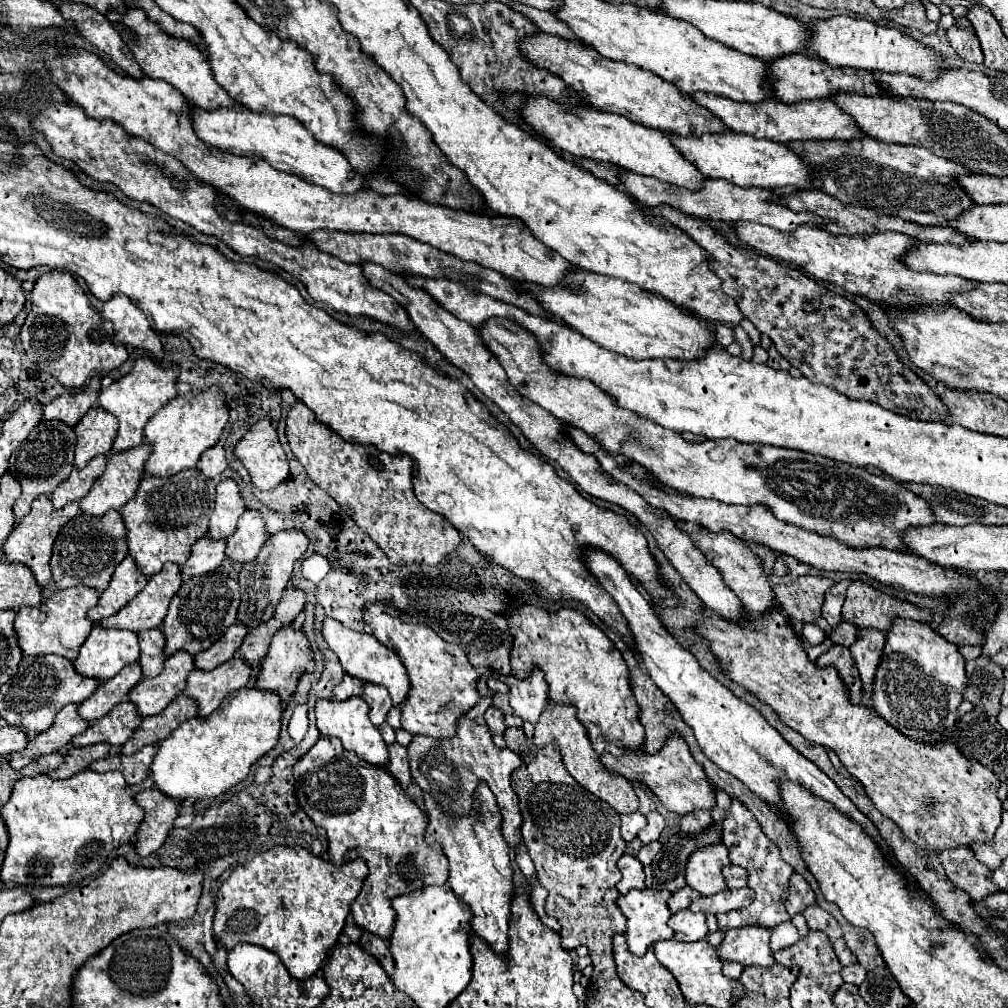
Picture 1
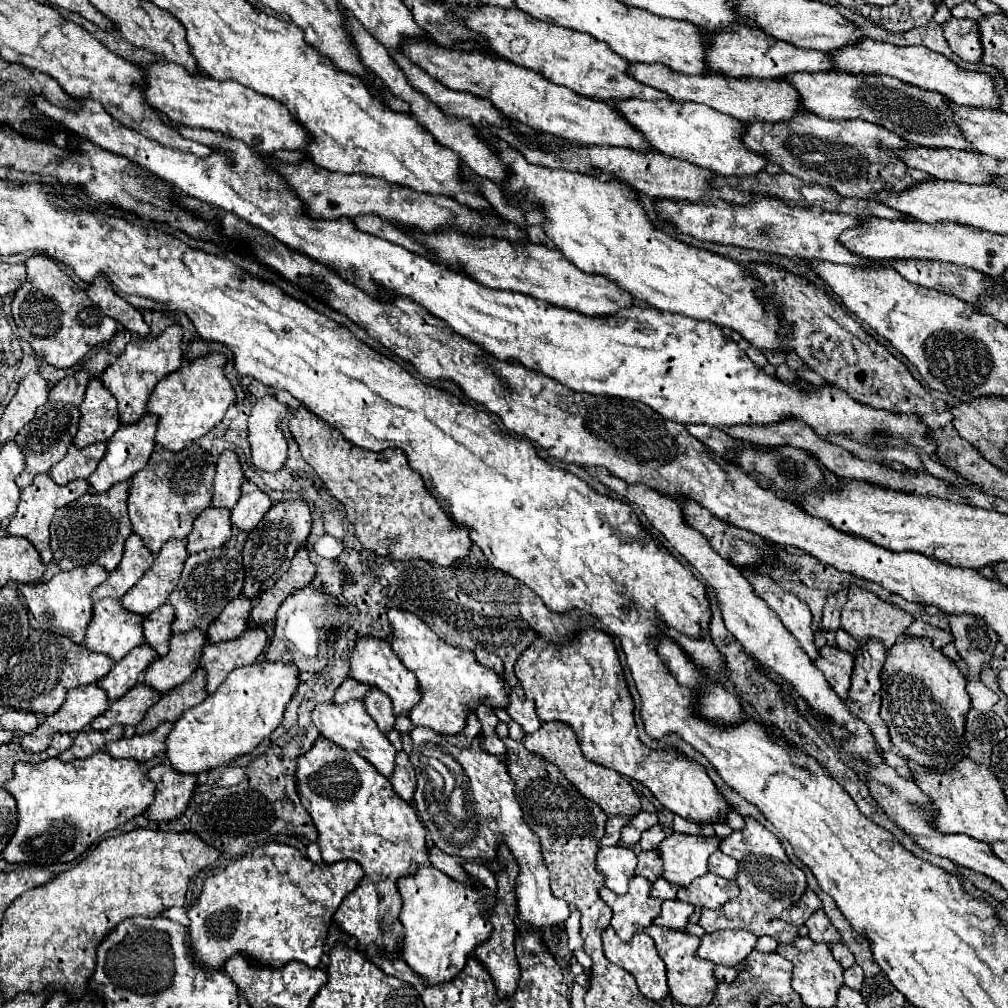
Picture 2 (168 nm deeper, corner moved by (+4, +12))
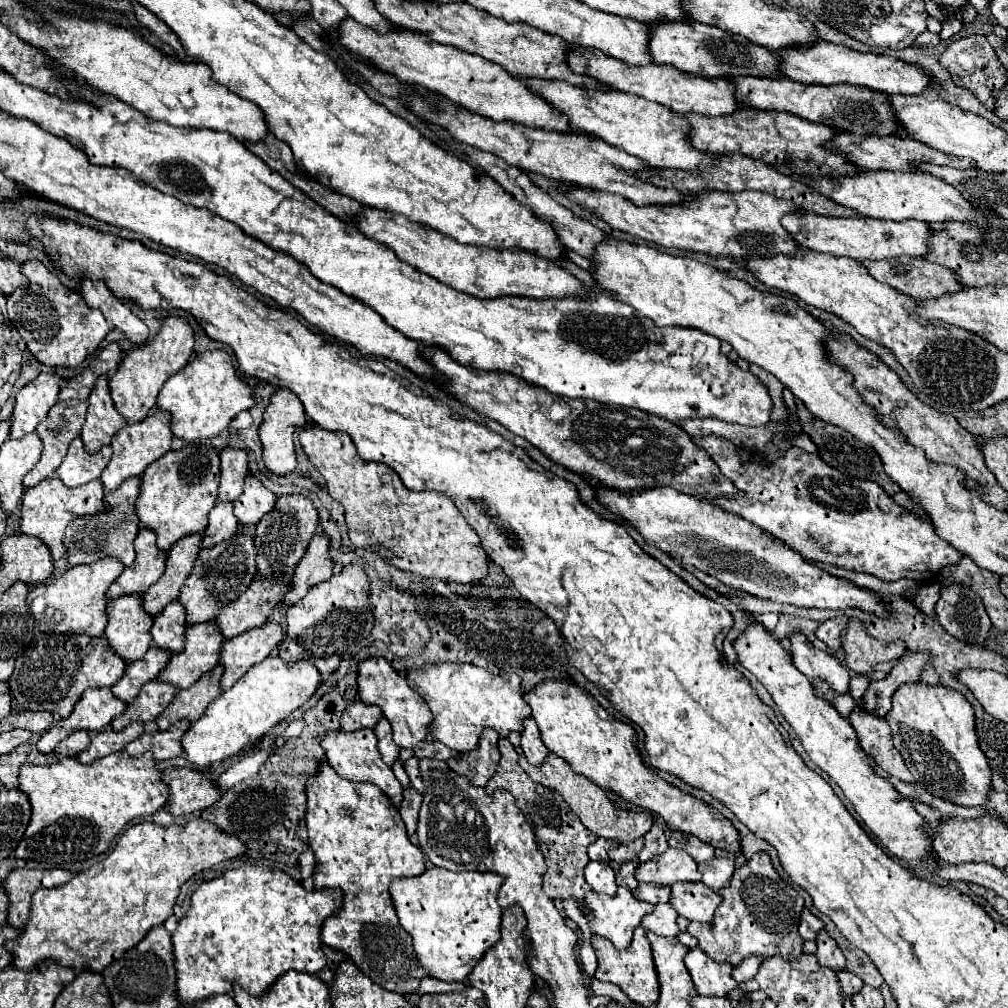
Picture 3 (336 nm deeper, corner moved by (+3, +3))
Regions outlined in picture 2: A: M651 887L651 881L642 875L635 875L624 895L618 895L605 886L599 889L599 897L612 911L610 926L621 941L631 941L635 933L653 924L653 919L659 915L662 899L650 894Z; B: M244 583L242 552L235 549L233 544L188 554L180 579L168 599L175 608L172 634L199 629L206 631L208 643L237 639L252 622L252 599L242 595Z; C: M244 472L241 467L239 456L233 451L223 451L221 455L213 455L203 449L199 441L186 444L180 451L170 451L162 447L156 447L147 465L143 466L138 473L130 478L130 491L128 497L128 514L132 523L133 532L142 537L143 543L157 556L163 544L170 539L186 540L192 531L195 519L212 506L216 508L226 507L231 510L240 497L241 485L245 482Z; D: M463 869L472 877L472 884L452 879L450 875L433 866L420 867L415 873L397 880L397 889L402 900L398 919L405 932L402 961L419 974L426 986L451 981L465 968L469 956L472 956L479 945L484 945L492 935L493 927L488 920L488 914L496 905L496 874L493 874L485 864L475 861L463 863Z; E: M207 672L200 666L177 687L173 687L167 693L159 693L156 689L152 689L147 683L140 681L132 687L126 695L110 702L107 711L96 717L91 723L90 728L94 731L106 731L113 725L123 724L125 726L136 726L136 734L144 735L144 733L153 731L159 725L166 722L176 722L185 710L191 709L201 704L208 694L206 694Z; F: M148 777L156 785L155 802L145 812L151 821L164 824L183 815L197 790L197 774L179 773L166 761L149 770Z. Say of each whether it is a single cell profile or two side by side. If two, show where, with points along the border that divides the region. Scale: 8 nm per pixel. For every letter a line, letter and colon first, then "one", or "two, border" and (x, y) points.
A: one
B: two, border (241, 594), (235, 596), (222, 609), (207, 626), (206, 630)
C: two, border (217, 456), (212, 480), (212, 505)
D: one
E: two, border (162, 694), (147, 710), (135, 725)
F: one

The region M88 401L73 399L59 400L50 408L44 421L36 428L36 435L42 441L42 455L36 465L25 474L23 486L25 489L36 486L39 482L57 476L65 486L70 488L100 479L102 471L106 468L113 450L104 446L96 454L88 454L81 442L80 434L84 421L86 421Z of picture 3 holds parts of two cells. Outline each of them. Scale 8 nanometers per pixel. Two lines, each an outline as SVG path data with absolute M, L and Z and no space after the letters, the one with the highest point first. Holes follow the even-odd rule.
M73 399L59 400L50 408L44 421L36 428L36 435L42 441L42 455L36 465L25 474L23 486L25 489L36 486L39 482L56 476L56 470L62 464L73 440L80 437L82 426L86 421L88 401Z
M76 438L70 444L68 453L56 470L56 476L70 488L83 486L92 480L100 479L112 454L113 450L110 446L104 446L96 454L88 454L81 438Z

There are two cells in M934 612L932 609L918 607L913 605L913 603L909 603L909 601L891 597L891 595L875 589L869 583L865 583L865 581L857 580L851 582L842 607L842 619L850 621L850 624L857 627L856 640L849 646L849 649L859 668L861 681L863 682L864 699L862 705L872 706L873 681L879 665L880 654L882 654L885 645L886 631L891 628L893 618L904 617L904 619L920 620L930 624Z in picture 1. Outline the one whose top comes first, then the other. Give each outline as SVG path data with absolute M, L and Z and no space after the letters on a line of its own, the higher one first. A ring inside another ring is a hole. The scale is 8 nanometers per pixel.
M852 581L847 589L842 619L850 621L857 628L874 628L886 632L895 617L904 617L924 623L931 623L934 610L925 609L896 599L865 581Z
M857 628L856 640L849 646L863 682L864 699L862 705L872 706L873 681L885 640L886 632L880 629Z

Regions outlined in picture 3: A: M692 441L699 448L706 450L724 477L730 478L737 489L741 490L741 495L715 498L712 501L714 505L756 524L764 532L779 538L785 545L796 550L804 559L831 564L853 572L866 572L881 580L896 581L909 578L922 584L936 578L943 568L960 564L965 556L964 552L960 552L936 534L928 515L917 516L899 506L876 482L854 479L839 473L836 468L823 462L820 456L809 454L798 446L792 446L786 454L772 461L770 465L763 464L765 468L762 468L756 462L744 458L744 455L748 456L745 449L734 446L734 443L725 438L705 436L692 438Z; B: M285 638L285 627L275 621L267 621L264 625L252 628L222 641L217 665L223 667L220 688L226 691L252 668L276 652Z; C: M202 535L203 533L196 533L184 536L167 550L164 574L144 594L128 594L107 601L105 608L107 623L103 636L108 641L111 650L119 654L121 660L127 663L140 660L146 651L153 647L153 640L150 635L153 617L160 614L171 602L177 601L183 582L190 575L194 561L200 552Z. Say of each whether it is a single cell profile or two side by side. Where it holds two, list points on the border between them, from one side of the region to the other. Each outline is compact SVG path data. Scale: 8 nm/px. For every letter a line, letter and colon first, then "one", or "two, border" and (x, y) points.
A: one
B: one
C: two, border (141, 595), (141, 605), (153, 616)

